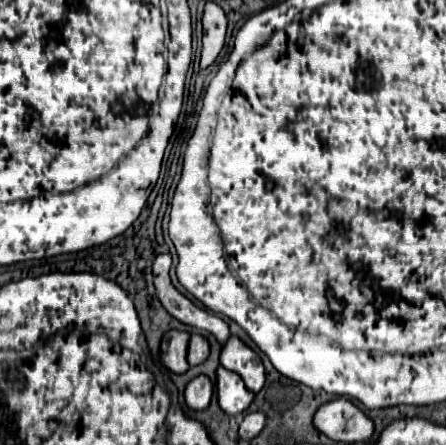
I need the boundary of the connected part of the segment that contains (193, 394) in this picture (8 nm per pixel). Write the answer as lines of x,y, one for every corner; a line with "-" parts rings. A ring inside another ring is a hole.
198,375
186,387
186,405
190,409
196,409
196,411
206,409
210,399
212,399
212,393
214,393
214,385
212,385
210,377

